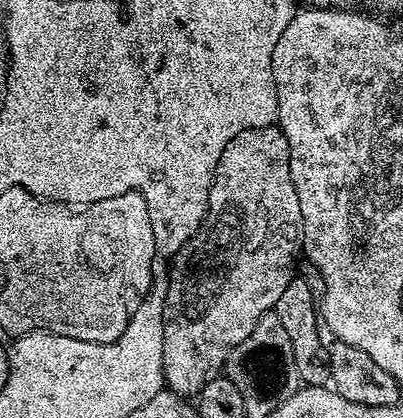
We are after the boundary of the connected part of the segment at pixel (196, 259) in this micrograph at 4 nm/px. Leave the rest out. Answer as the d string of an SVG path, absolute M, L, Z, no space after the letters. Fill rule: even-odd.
M275 125L273 127L261 127L260 129L248 129L244 133L232 137L232 141L228 141L228 145L224 149L221 163L218 163L214 170L214 180L210 186L208 201L206 202L206 220L202 222L198 232L190 236L188 242L172 257L171 263L174 264L170 267L170 284L166 287L166 300L162 303L162 320L160 320L162 336L164 337L162 377L169 390L179 397L185 397L185 395L194 397L204 389L208 380L219 378L232 349L236 349L236 345L240 345L240 341L244 341L244 337L248 337L248 333L252 333L252 329L256 329L256 325L262 318L273 312L276 301L280 301L281 295L284 294L284 289L288 289L290 282L296 278L294 262L297 261L298 255L300 259L301 241L302 214L300 213L300 201L296 197L296 189L290 180L290 150L281 127Z

